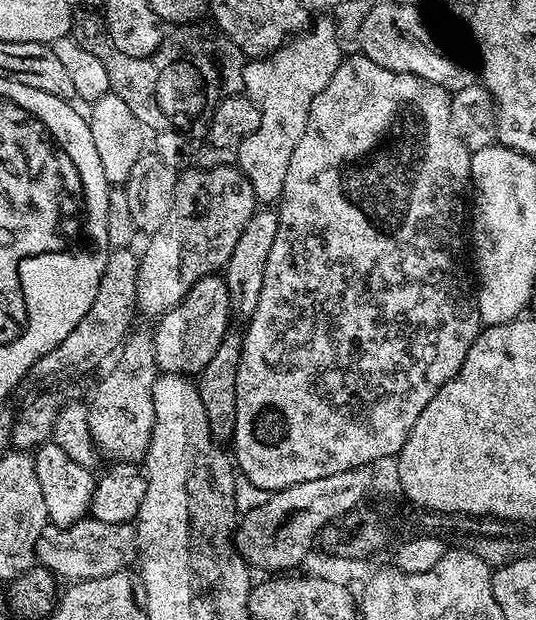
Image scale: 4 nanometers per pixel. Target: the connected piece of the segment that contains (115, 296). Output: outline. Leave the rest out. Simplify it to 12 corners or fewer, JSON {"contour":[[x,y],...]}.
{"contour":[[138,253],[106,255],[91,310],[31,380],[53,386],[104,365],[125,343]]}

